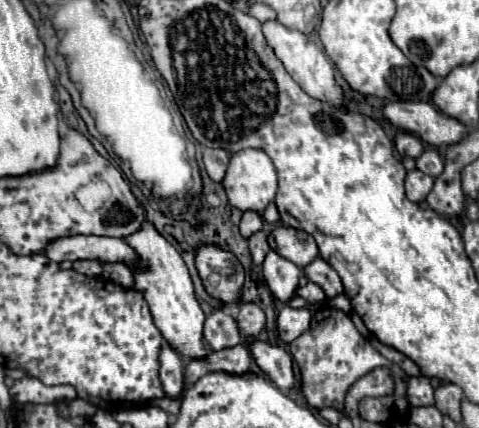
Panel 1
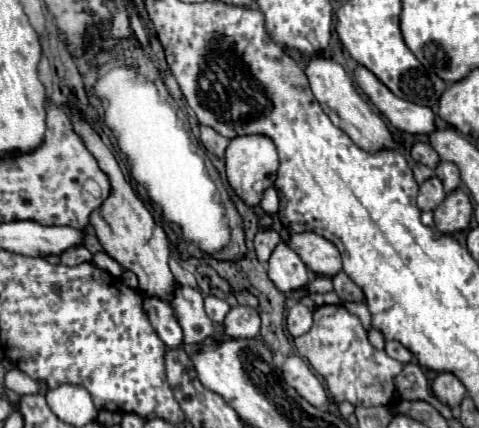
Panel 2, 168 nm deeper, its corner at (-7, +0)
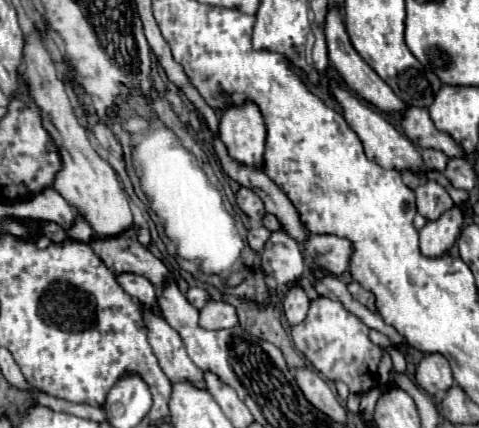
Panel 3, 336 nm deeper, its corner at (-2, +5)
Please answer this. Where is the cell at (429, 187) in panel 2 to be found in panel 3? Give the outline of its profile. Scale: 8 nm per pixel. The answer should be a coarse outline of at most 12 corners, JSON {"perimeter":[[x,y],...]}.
{"perimeter":[[435,180],[415,188],[417,212],[437,220],[455,202]]}

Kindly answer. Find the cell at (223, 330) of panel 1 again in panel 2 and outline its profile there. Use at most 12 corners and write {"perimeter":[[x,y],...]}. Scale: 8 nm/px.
{"perimeter":[[214,295],[204,299],[206,315],[218,325],[224,323],[230,305]]}

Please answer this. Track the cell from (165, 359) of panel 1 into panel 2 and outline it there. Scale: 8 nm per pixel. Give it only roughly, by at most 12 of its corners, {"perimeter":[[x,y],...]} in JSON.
{"perimeter":[[144,295],[144,309],[168,349],[182,347],[174,309]]}

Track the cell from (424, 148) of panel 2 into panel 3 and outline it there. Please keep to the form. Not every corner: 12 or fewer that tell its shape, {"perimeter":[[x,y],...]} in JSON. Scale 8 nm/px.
{"perimeter":[[421,150],[429,168],[443,172],[449,158],[441,150]]}

